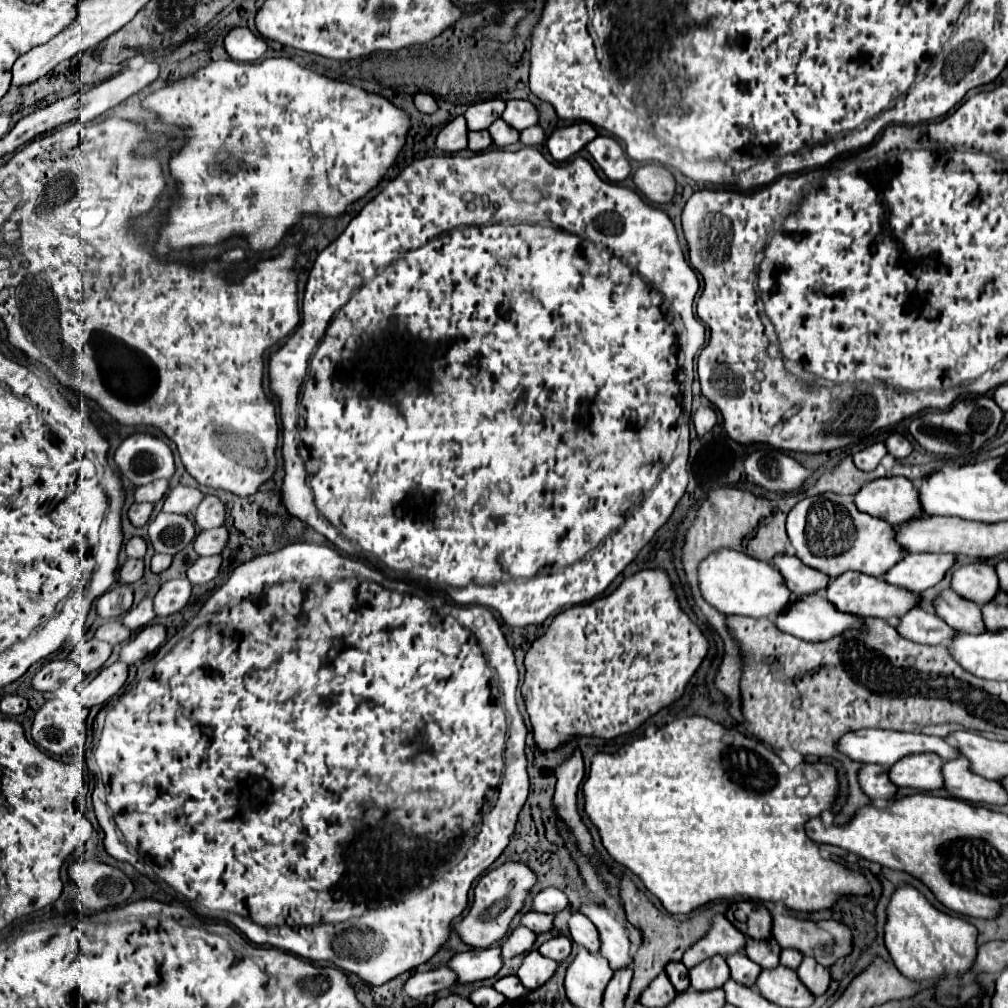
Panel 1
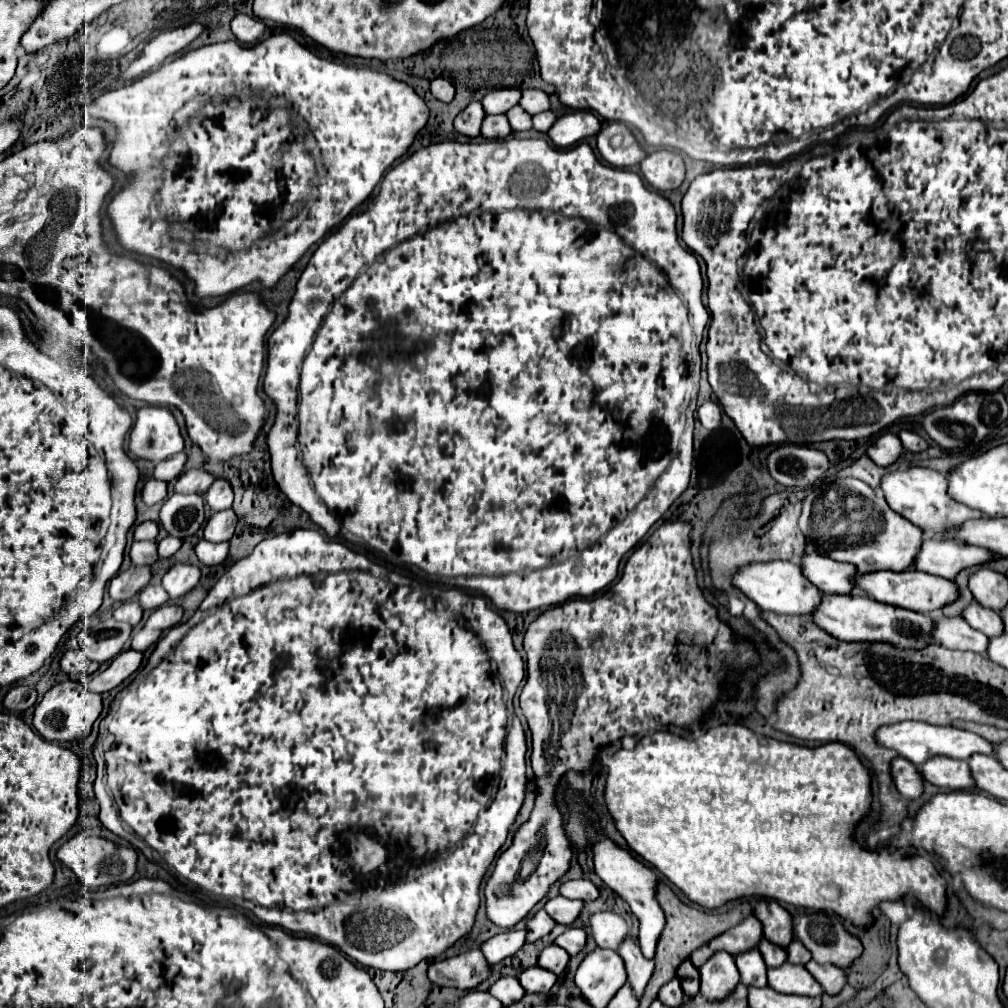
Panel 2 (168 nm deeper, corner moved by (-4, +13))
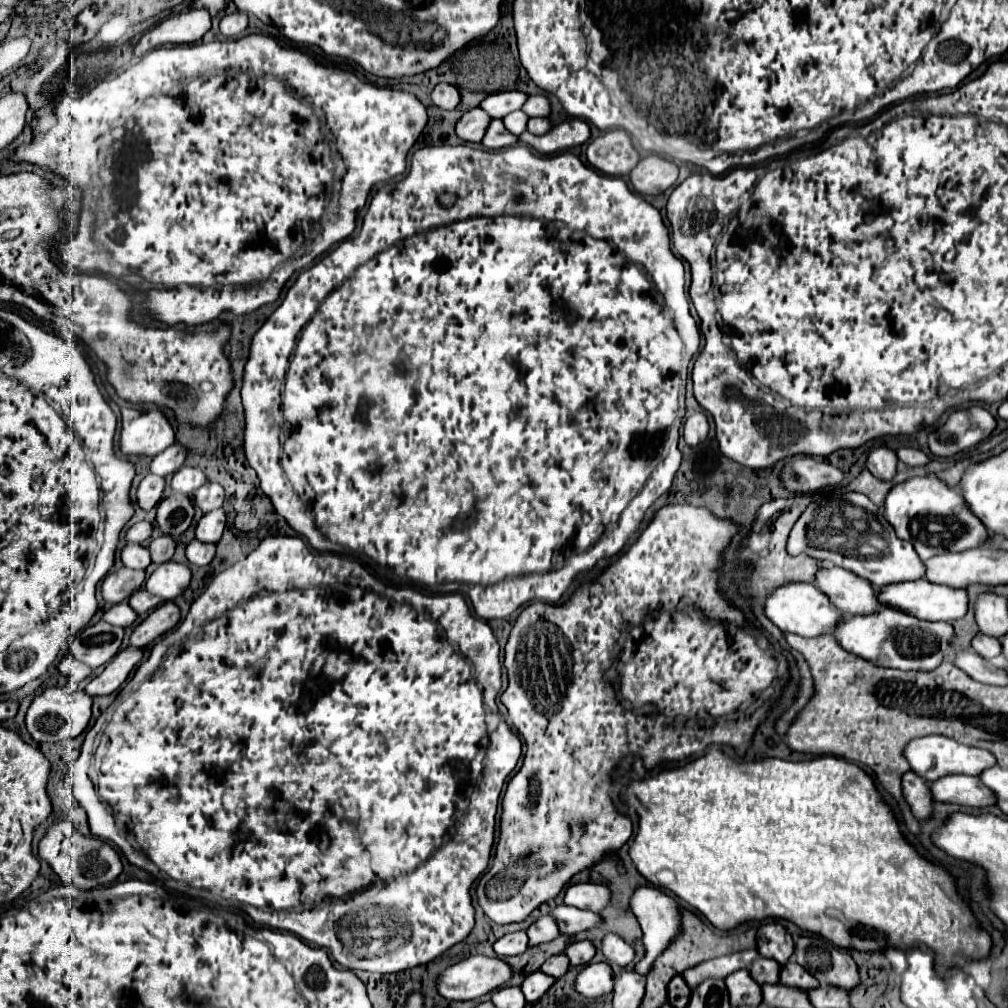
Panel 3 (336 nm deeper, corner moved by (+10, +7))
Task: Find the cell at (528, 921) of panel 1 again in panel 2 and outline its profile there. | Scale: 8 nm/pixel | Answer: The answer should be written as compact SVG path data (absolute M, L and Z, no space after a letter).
M556 896L552 900L546 902L544 910L558 922L558 924L574 924L574 920L582 914L582 908L584 908L584 902L582 900L570 900L570 898L564 898L564 896Z

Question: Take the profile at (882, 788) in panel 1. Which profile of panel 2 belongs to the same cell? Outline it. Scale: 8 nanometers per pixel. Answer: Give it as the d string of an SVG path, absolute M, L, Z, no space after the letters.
M896 758L892 762L892 776L896 782L896 788L906 800L918 800L924 792L924 778L920 776L920 770L904 758Z

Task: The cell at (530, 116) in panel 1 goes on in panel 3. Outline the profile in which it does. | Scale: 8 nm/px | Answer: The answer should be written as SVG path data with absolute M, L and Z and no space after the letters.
M528 96L528 100L522 106L522 112L526 116L548 116L550 114L550 104L544 96Z

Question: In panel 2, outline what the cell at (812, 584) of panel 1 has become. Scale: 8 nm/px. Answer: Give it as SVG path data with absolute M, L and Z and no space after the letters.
M806 554L802 568L804 576L824 594L854 594L852 576L856 576L856 568L852 564L828 560L828 556L820 554Z

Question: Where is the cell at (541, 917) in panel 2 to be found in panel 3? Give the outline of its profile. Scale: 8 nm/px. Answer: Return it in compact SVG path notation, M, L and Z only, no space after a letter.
M540 916L536 922L530 924L526 934L530 938L528 946L536 946L536 944L542 944L542 942L554 940L560 934L560 930L558 930L558 926L556 926L552 916Z

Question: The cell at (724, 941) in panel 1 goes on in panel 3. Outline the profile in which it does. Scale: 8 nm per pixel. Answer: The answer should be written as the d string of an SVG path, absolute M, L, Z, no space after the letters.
M740 950L740 952L732 952L720 958L712 958L706 960L694 968L688 968L682 976L688 982L688 986L696 986L698 982L702 982L702 978L724 978L726 974L732 974L734 970L746 968L750 966L750 962L758 958L756 950Z

